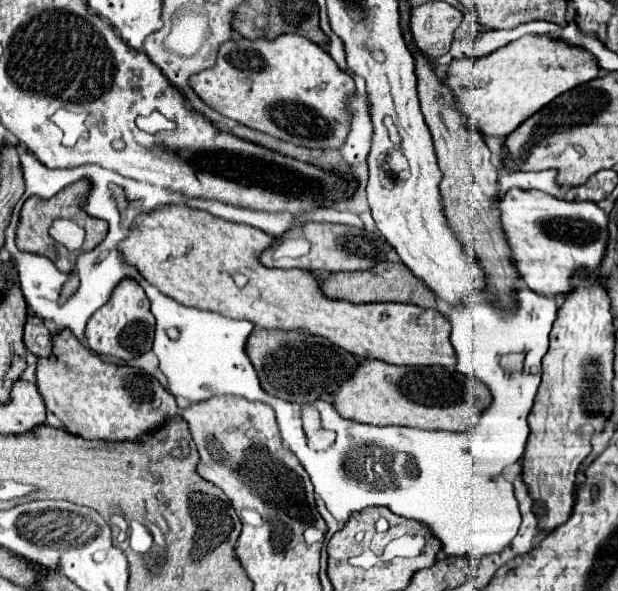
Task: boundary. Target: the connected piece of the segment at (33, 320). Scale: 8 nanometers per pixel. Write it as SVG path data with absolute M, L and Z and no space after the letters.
M30 314L24 326L24 344L32 354L36 356L50 356L52 352L52 342L50 342L50 332L46 330L42 318L36 314Z

